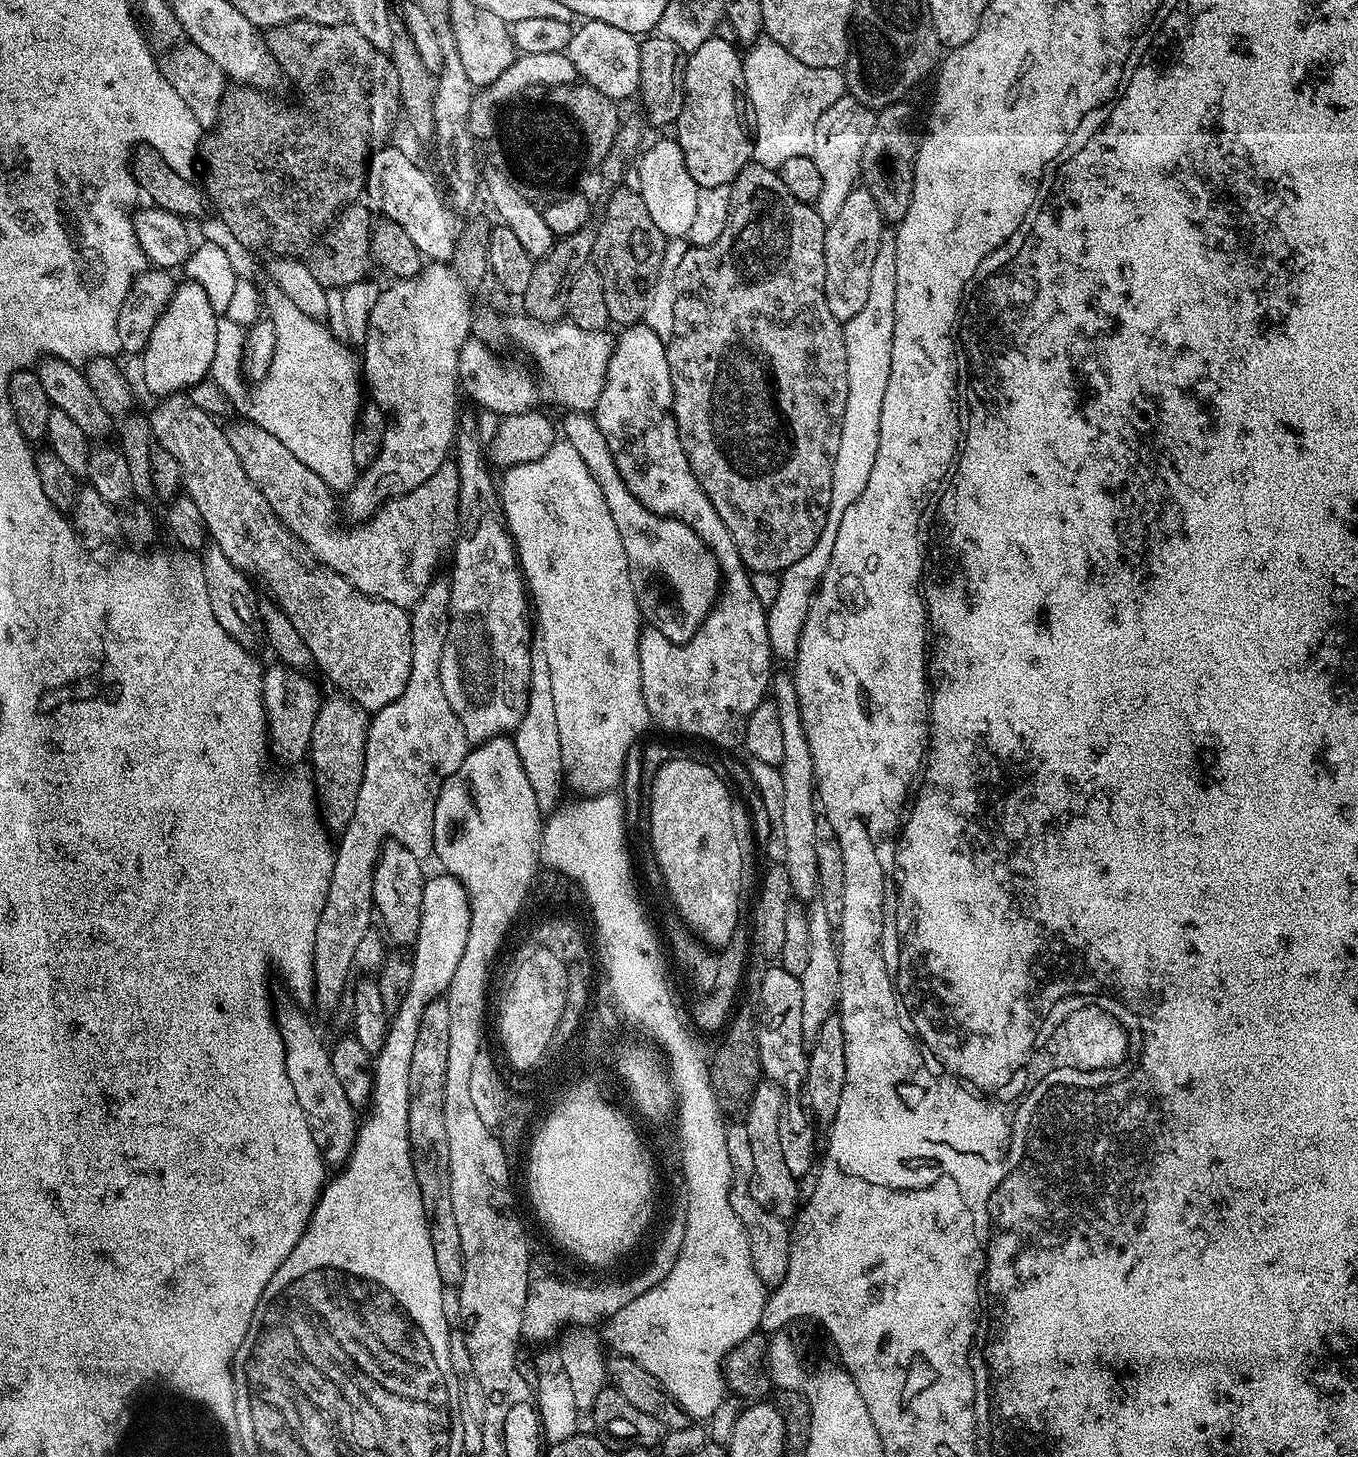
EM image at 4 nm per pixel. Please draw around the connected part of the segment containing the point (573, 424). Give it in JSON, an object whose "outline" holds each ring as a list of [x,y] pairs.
{"outline":[[[569,411],[562,424],[563,439],[582,457],[582,462],[590,470],[594,482],[606,498],[610,518],[618,526],[618,538],[622,538],[622,550],[626,550],[626,562],[630,582],[634,586],[636,605],[643,623],[657,628],[662,635],[675,644],[685,644],[702,626],[702,622],[712,613],[722,591],[722,577],[716,555],[708,549],[706,542],[694,534],[690,526],[669,516],[659,516],[651,512],[626,486],[618,466],[598,430],[595,419],[582,412]]]}

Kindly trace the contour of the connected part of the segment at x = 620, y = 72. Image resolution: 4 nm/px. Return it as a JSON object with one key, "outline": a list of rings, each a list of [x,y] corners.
{"outline":[[[584,20],[581,28],[572,33],[566,49],[570,62],[574,62],[577,77],[589,84],[605,100],[619,102],[637,95],[640,90],[640,40],[626,30],[618,30],[618,26],[610,26],[610,22]]]}

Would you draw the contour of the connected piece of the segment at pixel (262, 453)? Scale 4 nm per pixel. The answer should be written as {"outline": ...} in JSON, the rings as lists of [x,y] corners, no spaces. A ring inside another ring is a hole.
{"outline":[[[241,418],[237,424],[227,425],[227,427],[224,428],[224,433],[230,442],[230,446],[234,446],[234,454],[238,454],[238,462],[242,462],[242,470],[246,470],[246,478],[248,481],[260,491],[262,498],[266,498],[270,510],[274,510],[274,514],[283,522],[286,526],[286,530],[290,530],[290,534],[294,534],[301,540],[301,542],[307,546],[308,551],[311,552],[317,560],[320,560],[326,566],[330,566],[338,574],[342,574],[342,578],[349,580],[355,588],[362,590],[367,596],[373,596],[374,598],[385,600],[386,602],[394,602],[394,606],[405,610],[411,609],[413,604],[420,601],[420,595],[427,590],[429,584],[432,583],[434,577],[437,575],[436,567],[439,566],[440,559],[444,556],[444,551],[446,551],[445,556],[449,551],[450,545],[454,540],[454,533],[458,528],[458,509],[460,507],[460,499],[458,498],[459,472],[456,469],[455,463],[445,462],[433,476],[426,478],[426,482],[422,482],[422,486],[410,490],[405,496],[396,496],[392,500],[386,500],[384,505],[380,507],[373,516],[368,517],[366,522],[360,522],[352,526],[356,528],[344,528],[341,532],[336,532],[336,508],[338,512],[337,497],[334,495],[332,489],[326,486],[326,482],[322,482],[322,478],[318,478],[318,474],[314,474],[314,470],[310,470],[310,466],[306,466],[306,462],[298,462],[298,458],[294,458],[294,454],[290,454],[290,450],[286,450],[286,446],[282,446],[282,442],[278,442],[278,438],[274,438],[274,434],[262,430],[262,426],[251,423],[247,419]]]}

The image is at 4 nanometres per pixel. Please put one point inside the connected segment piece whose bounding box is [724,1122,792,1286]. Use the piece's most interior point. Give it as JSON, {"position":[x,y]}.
{"position":[769,1235]}

